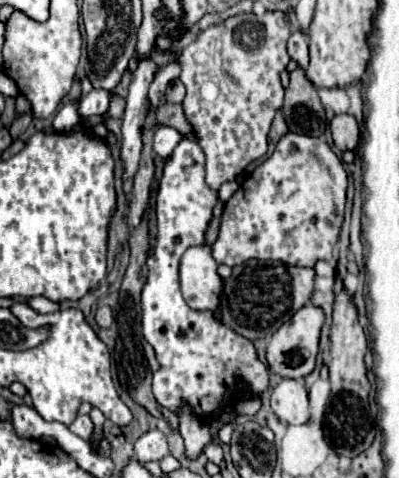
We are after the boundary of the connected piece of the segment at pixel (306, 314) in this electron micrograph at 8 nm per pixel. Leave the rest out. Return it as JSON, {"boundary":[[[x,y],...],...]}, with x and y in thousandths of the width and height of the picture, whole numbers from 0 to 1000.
{"boundary":[[[762,638],[732,667],[727,676],[712,676],[677,709],[672,730],[667,730],[667,751],[672,768],[682,780],[697,780],[702,789],[727,789],[727,793],[757,793],[787,772],[787,755],[797,743],[797,713],[802,713],[802,688],[812,676],[812,655],[807,646],[787,638]]]}

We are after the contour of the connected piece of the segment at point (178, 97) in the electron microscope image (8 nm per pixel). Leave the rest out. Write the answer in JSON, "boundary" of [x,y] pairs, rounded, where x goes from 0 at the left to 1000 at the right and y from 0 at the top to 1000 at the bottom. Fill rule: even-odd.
{"boundary":[[[441,165],[441,169],[431,169],[431,174],[421,178],[416,211],[421,211],[421,215],[456,215],[456,207],[461,207],[461,178],[456,178],[451,165]]]}

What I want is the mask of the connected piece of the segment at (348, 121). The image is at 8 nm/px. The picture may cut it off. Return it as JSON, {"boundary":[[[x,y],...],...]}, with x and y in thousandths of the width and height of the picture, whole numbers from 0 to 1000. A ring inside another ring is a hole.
{"boundary":[[[842,241],[827,257],[827,270],[832,270],[832,291],[837,291],[837,303],[852,312],[852,316],[887,316],[897,295],[902,295],[902,270],[897,270],[897,257],[882,241]]]}

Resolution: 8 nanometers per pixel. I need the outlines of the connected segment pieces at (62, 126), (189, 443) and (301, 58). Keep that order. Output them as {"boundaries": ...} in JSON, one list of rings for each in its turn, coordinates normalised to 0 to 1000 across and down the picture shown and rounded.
{"boundaries":[[[[170,211],[150,224],[150,232],[140,236],[135,245],[135,257],[130,266],[140,274],[170,274],[180,270],[185,262],[201,257],[201,236],[195,236],[195,211]]],[[[466,851],[456,856],[446,877],[451,877],[451,910],[456,910],[461,935],[466,935],[466,956],[471,960],[496,960],[506,939],[531,918],[526,897],[501,877],[486,877],[486,868],[476,868],[476,860],[466,860]]],[[[737,65],[722,82],[722,111],[757,144],[772,140],[772,82],[757,65]]]]}

